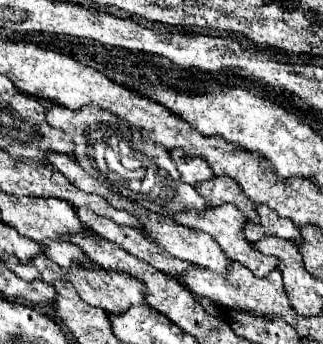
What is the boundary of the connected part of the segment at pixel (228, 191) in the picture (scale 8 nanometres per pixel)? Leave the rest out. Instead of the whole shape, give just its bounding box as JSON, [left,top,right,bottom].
[196,178,258,224]

